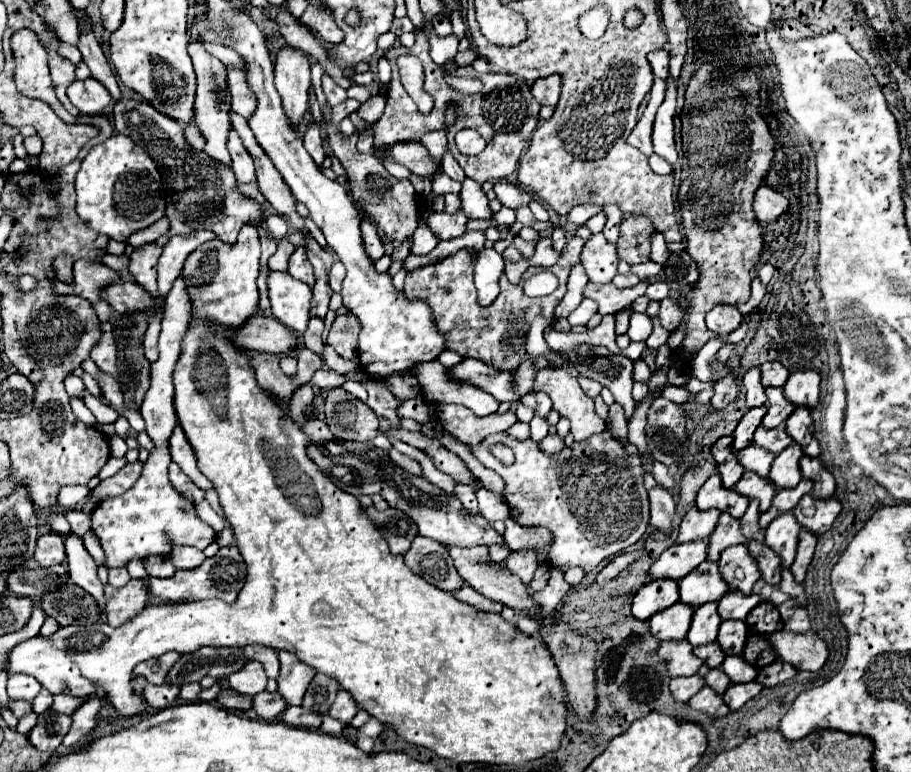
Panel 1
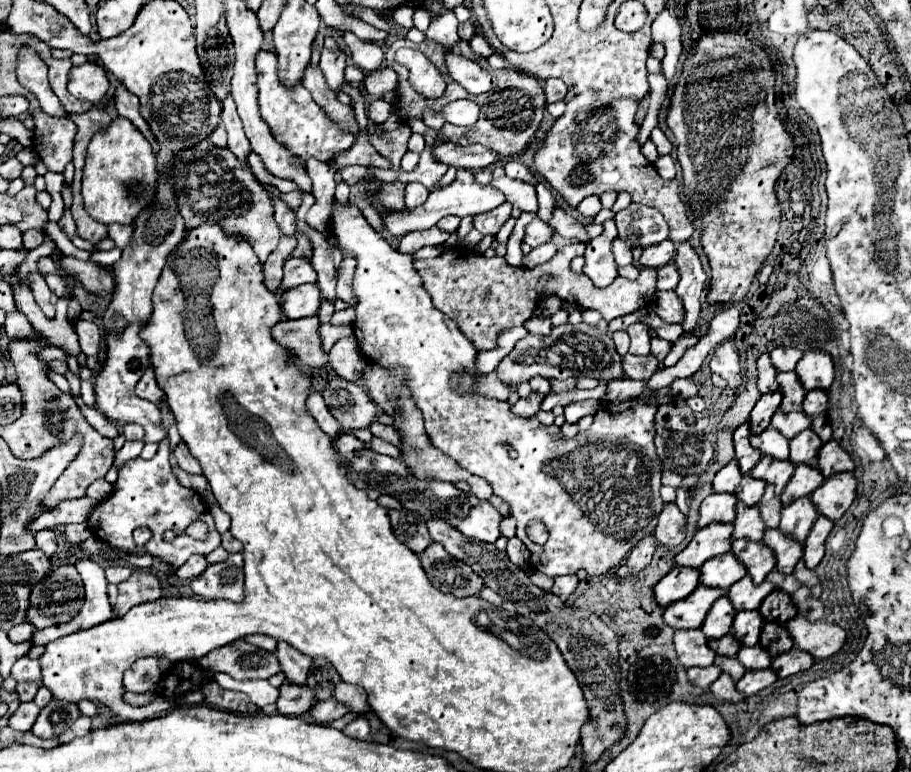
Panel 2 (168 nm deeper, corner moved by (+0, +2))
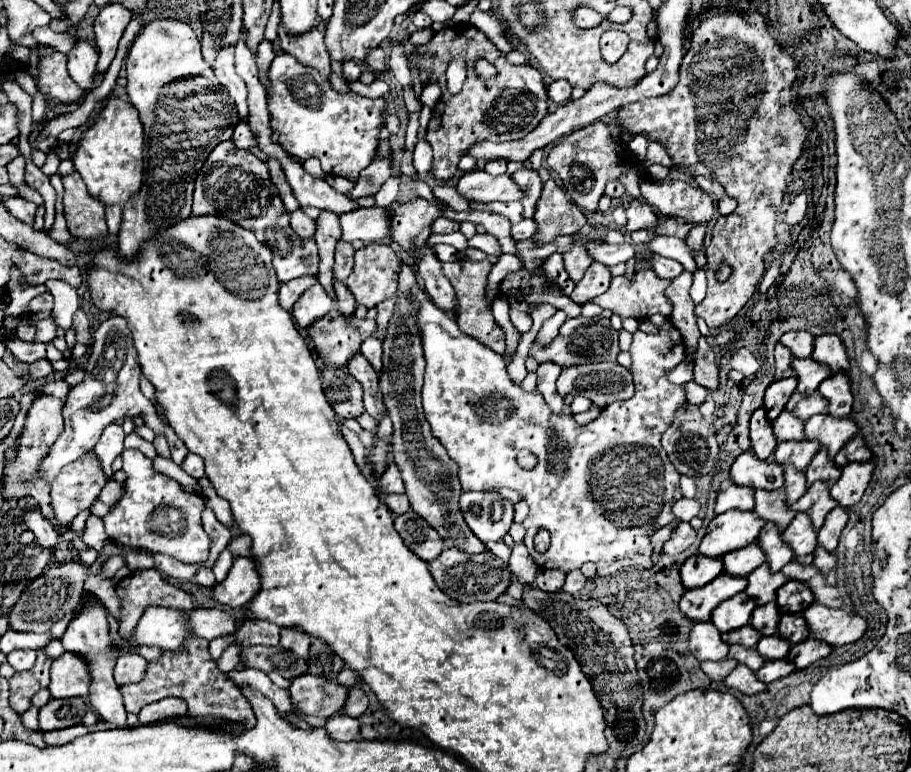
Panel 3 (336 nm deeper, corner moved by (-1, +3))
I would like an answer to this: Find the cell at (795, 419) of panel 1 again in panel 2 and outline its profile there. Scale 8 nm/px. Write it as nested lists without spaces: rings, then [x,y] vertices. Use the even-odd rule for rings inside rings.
[[[808,391],[804,405],[804,413],[812,417],[812,429],[818,433],[818,437],[826,443],[832,439],[832,427],[828,421],[828,391]]]

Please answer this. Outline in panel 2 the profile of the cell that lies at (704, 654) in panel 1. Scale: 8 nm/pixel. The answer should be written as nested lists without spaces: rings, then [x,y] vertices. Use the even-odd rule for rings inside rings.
[[[728,633],[728,635],[720,637],[720,639],[710,641],[710,647],[712,647],[718,655],[728,655],[728,657],[734,657],[734,655],[736,655],[736,651],[740,651],[742,643],[740,643],[740,641],[738,641],[732,633]]]

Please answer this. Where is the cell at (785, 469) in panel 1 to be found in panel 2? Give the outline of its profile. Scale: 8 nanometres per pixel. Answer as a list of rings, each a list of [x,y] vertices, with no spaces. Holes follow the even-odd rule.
[[[804,429],[800,435],[796,435],[790,441],[790,457],[788,459],[796,465],[798,463],[810,463],[814,467],[820,447],[822,447],[820,437],[812,429]]]

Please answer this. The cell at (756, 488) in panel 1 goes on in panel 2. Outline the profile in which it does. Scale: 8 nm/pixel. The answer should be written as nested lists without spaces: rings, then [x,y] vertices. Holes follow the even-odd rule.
[[[764,455],[758,461],[758,465],[752,469],[752,477],[764,479],[764,481],[776,485],[776,495],[780,495],[782,487],[786,487],[786,483],[794,475],[794,469],[796,469],[796,465],[788,463],[788,459],[780,461],[780,459],[772,459],[770,455]]]

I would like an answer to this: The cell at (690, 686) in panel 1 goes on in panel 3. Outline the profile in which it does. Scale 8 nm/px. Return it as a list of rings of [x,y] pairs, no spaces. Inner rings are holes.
[[[719,660],[719,662],[701,662],[701,670],[713,680],[713,682],[723,682],[725,676],[737,666],[737,660]]]

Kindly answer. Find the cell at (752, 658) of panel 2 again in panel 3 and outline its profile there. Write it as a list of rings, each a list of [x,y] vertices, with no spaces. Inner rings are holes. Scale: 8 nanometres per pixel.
[[[769,636],[769,638],[761,638],[759,644],[755,646],[755,650],[767,660],[781,660],[789,652],[789,642],[785,642],[783,638],[777,638],[777,636]]]

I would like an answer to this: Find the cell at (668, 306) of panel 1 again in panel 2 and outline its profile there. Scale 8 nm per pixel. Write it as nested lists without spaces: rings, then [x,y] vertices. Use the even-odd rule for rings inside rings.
[[[688,241],[678,247],[674,261],[680,271],[680,283],[676,287],[676,293],[682,299],[684,311],[686,311],[682,327],[684,327],[684,333],[694,333],[698,329],[698,321],[700,321],[700,317],[698,317],[701,310],[700,297],[704,283],[706,283],[706,273],[700,265],[698,253],[694,251],[694,247]]]

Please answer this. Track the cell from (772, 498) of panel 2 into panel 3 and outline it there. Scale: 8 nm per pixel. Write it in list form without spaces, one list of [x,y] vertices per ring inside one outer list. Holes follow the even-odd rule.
[[[785,466],[785,492],[787,492],[787,504],[797,502],[805,494],[805,474],[799,470],[793,470],[793,466]]]

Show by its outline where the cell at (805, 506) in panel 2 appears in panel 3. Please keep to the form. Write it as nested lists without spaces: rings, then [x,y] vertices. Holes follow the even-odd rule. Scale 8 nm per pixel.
[[[815,482],[793,506],[789,506],[789,510],[805,512],[811,518],[813,528],[819,530],[823,526],[823,520],[825,520],[827,512],[833,510],[835,506],[837,504],[829,496],[829,486],[825,482]]]

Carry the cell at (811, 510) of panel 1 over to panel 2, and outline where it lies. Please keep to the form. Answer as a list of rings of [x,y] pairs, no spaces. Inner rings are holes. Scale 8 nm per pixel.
[[[836,473],[826,479],[824,485],[820,485],[810,497],[816,503],[820,515],[830,517],[832,521],[838,521],[844,511],[852,505],[856,497],[856,477],[852,473]]]

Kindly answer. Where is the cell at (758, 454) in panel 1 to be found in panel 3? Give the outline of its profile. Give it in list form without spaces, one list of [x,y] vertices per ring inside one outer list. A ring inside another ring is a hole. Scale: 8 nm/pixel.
[[[785,410],[777,416],[777,420],[773,420],[771,426],[773,426],[773,434],[775,434],[777,442],[789,442],[789,440],[801,442],[801,440],[805,440],[803,422],[797,422],[797,418],[793,418],[793,414],[789,414]]]

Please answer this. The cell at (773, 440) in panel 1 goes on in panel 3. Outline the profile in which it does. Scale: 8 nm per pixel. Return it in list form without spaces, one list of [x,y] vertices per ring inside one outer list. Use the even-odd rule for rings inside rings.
[[[817,392],[811,394],[809,398],[799,400],[799,402],[791,408],[791,414],[797,416],[799,420],[803,420],[803,422],[809,420],[811,416],[815,416],[815,414],[821,414],[821,412],[825,412],[825,398],[821,398]]]

